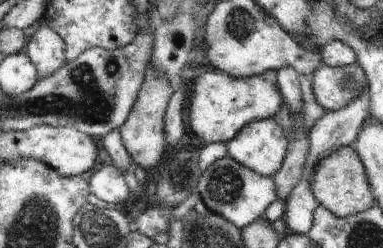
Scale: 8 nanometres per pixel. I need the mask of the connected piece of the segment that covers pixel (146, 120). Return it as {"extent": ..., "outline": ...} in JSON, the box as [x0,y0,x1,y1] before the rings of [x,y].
{"extent":[120,64,172,171],"outline":[[[148,64],[137,103],[134,105],[133,111],[130,112],[129,119],[120,129],[122,140],[130,156],[136,162],[136,165],[142,167],[145,171],[152,168],[160,160],[160,156],[164,152],[164,146],[166,146],[165,131],[162,128],[165,122],[162,122],[162,116],[165,116],[168,98],[172,98],[170,94],[172,94],[172,90],[170,90],[170,84],[166,80],[166,76],[162,76],[162,72],[154,70]]]}

